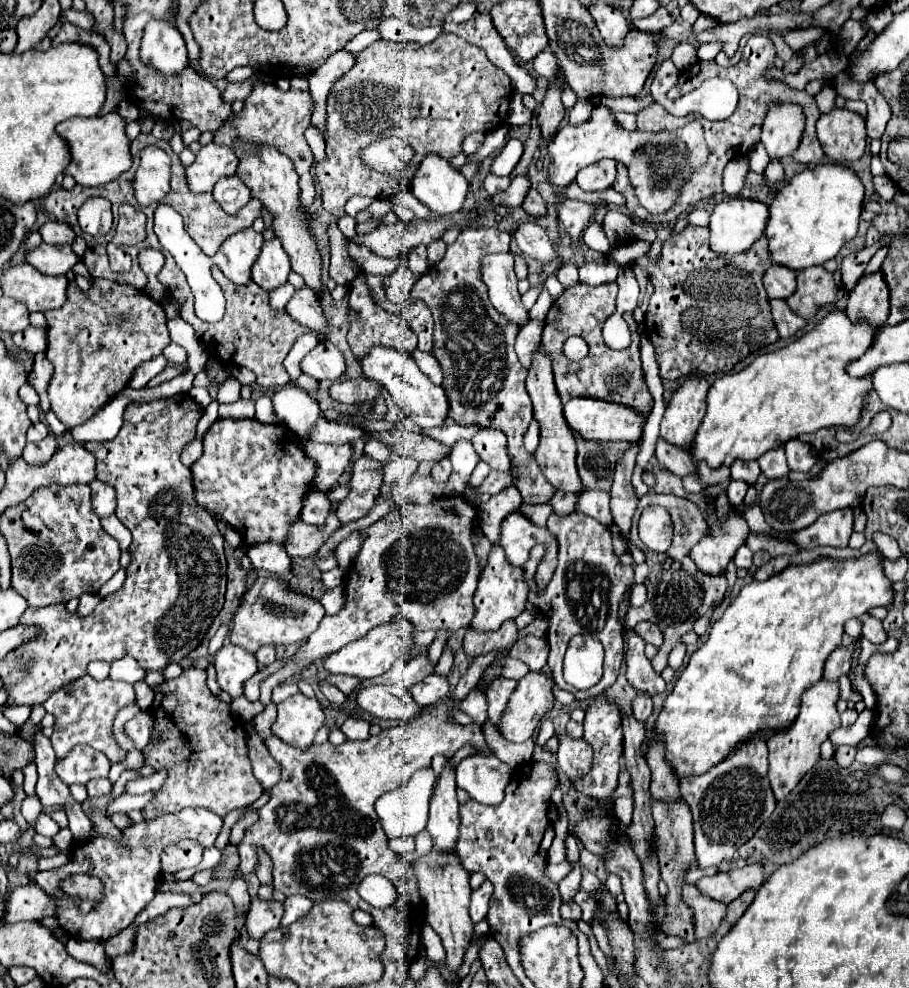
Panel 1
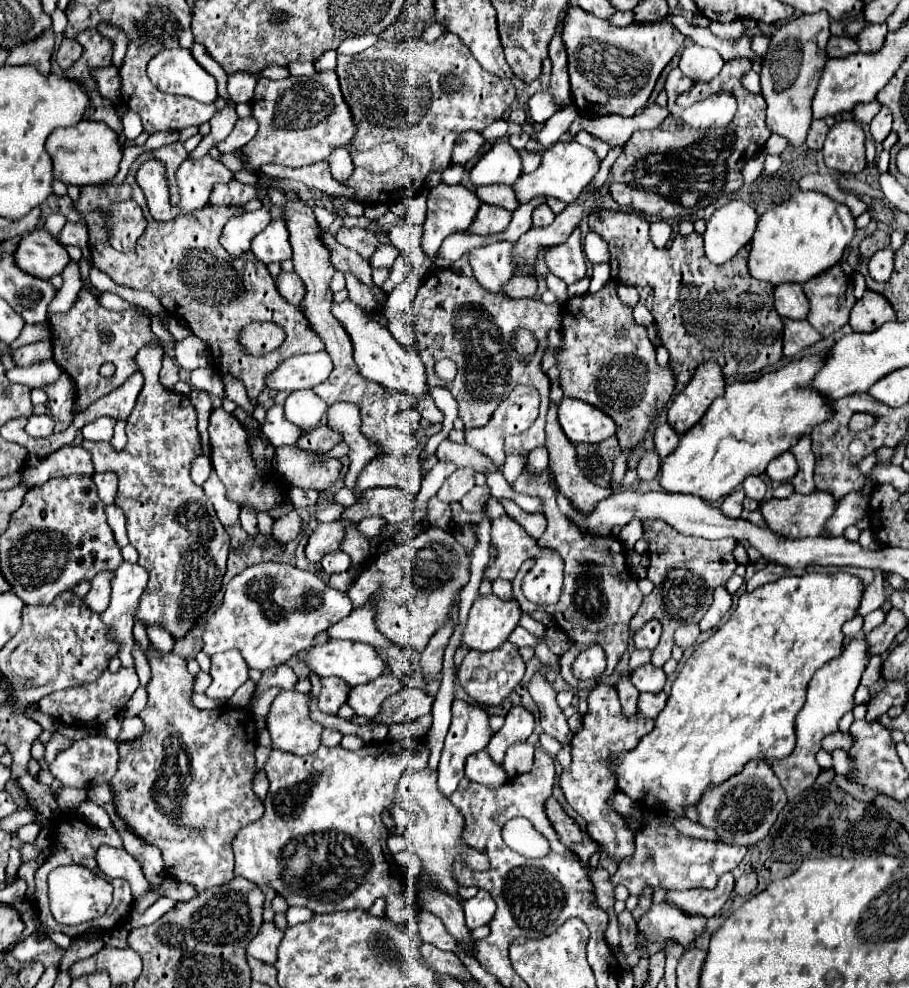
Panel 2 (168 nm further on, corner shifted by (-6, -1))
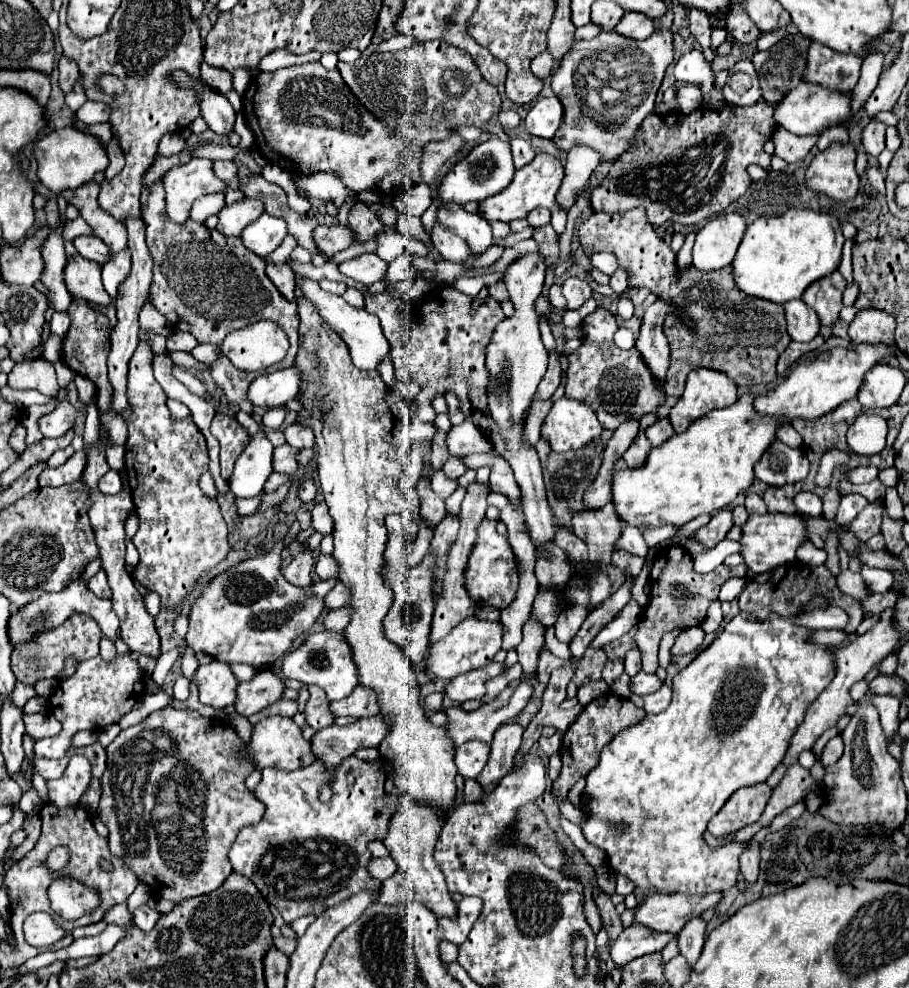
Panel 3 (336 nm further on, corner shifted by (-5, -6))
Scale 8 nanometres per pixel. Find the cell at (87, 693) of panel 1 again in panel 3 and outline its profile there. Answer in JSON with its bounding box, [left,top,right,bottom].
[34,651,144,759]

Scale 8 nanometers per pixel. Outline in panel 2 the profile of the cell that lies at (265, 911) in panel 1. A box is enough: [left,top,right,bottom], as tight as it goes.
[247,922,283,964]

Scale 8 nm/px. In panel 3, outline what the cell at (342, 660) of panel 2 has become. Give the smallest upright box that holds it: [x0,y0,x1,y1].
[282,631,358,701]

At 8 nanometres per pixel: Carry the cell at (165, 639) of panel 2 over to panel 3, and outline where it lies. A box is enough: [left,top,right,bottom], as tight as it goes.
[144,593,160,617]

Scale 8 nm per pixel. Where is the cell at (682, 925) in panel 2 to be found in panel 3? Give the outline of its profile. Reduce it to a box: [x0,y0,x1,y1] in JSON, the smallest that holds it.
[610,927,676,969]

